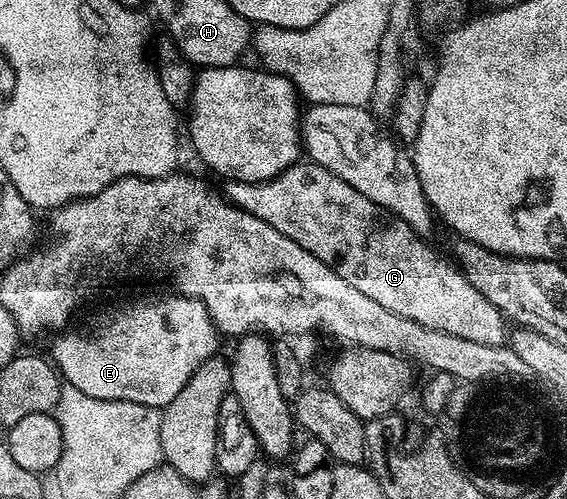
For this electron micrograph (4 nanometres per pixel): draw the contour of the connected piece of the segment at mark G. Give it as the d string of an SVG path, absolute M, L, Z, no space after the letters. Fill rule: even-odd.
M297 162L271 180L260 184L229 180L222 186L222 195L227 197L230 204L236 204L241 210L261 218L261 222L269 222L269 226L273 226L273 230L281 230L285 238L293 238L297 246L309 250L313 258L317 258L341 278L345 278L349 286L361 290L361 294L385 306L385 310L393 310L393 314L401 314L401 318L409 318L429 330L453 334L457 338L465 338L468 342L502 344L508 339L509 328L504 316L495 309L493 302L489 302L489 298L485 298L485 294L478 292L467 281L467 277L458 267L449 260L442 260L430 248L431 244L415 234L405 221L375 205L325 166L312 162Z

